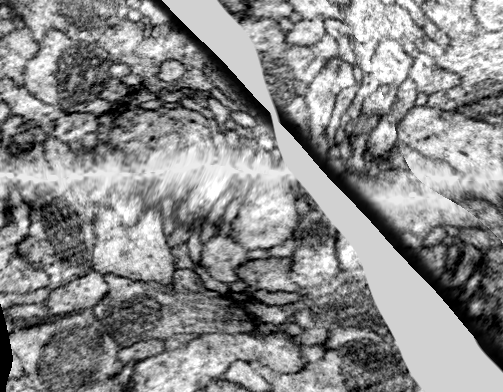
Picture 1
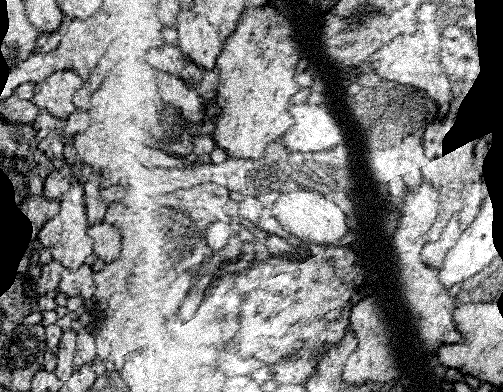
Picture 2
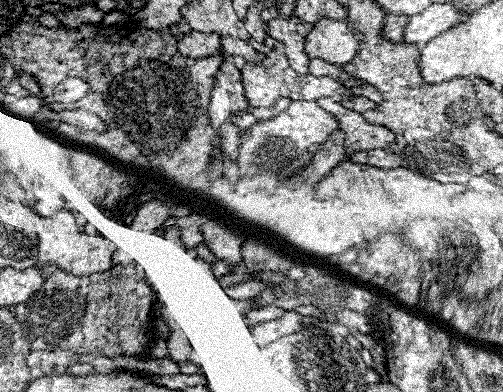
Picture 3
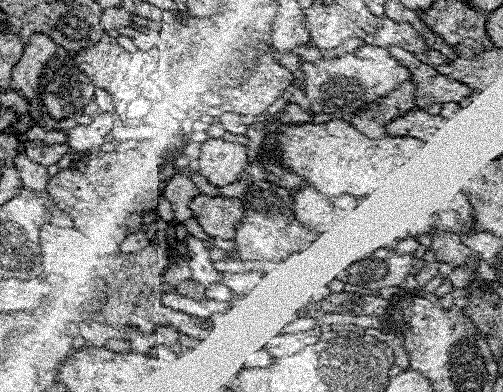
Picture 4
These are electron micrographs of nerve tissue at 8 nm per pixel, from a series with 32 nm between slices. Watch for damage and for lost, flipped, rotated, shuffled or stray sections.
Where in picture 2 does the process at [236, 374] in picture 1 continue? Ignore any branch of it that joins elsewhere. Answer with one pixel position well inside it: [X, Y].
[437, 251]

